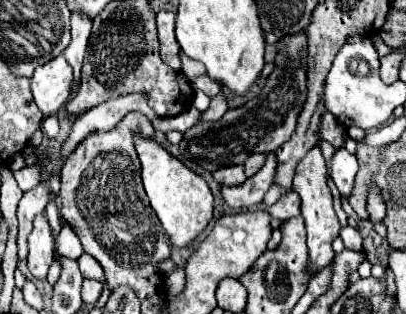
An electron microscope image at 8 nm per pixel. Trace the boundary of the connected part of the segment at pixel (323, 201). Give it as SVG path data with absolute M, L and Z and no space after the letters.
M311 148L307 156L299 162L295 178L293 178L293 190L301 196L301 214L307 224L307 246L309 246L309 260L311 264L307 266L309 274L321 272L335 256L331 242L339 236L341 224L337 220L337 214L333 210L333 194L327 184L327 168L325 168L325 158L321 154L321 148Z

